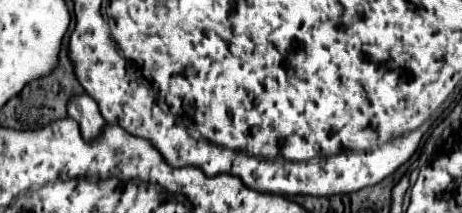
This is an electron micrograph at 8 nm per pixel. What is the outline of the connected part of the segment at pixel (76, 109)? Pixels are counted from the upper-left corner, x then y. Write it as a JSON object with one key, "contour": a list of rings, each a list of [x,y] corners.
{"contour":[[[79,94],[79,96],[71,96],[67,102],[67,114],[79,122],[81,126],[81,134],[85,140],[93,140],[95,136],[99,136],[99,132],[103,130],[103,126],[107,124],[99,112],[99,106],[95,104],[95,100],[91,100],[87,94]]]}

